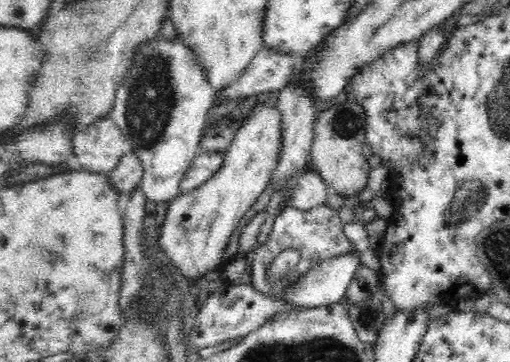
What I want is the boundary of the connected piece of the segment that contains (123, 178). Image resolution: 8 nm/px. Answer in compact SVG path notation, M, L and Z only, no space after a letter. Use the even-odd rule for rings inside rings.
M134 151L126 152L120 158L118 165L108 175L110 186L114 186L118 193L131 194L131 191L140 188L144 166Z

